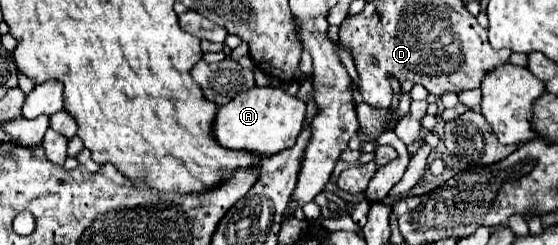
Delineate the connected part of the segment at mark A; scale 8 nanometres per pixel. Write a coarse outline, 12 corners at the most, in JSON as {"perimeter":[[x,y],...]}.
{"perimeter":[[253,87],[217,109],[225,149],[273,155],[295,145],[305,103]]}

